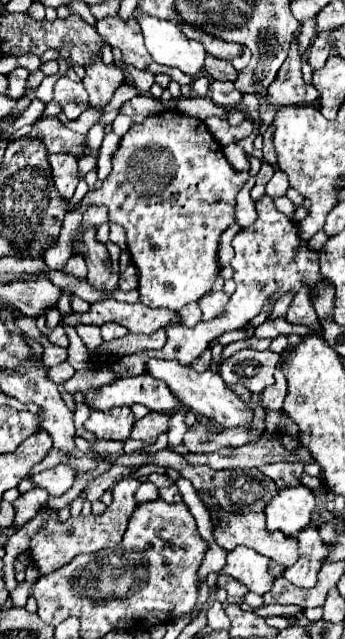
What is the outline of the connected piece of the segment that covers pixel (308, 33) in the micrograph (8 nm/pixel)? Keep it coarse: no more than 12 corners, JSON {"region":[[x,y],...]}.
{"region":[[316,17],[303,23],[297,45],[302,55],[316,36]]}

